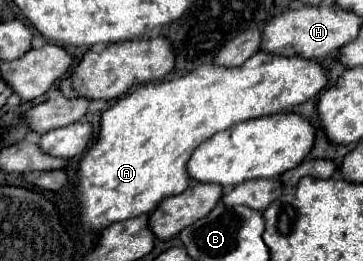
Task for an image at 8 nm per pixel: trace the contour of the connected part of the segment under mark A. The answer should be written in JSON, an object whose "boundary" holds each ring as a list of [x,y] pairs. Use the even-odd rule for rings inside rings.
{"boundary":[[[255,53],[241,67],[221,69],[207,63],[179,79],[141,85],[101,115],[97,141],[85,151],[83,159],[79,161],[79,183],[73,191],[73,197],[79,207],[79,223],[83,231],[99,233],[115,221],[153,213],[163,199],[179,195],[189,185],[185,165],[197,145],[239,121],[289,111],[295,105],[301,105],[317,95],[325,83],[325,71],[317,61],[305,61],[301,57],[265,57],[265,53]]]}

